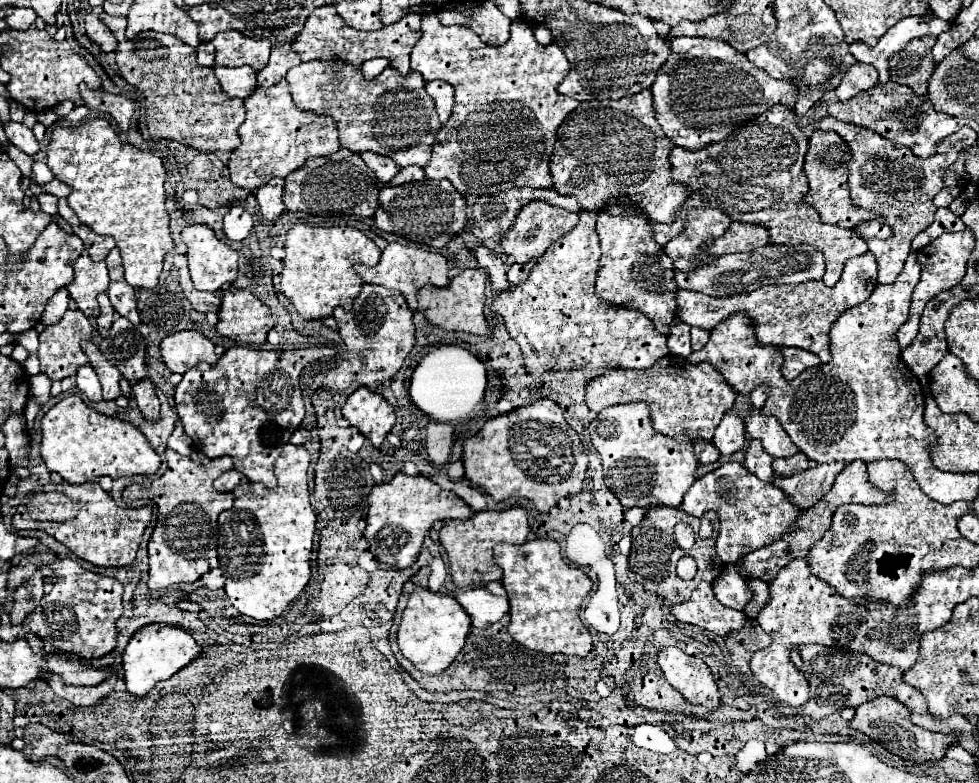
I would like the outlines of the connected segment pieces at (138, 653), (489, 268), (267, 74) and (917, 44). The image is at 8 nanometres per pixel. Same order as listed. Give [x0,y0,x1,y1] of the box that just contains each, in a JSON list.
[[123,623,201,697],[471,245,511,291],[257,45,291,87],[889,37,935,95]]

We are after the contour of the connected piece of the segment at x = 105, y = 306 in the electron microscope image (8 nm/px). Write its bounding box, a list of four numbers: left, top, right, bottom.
[97,293,115,337]

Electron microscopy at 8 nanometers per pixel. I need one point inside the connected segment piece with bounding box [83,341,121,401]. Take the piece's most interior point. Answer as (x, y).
(108, 375)

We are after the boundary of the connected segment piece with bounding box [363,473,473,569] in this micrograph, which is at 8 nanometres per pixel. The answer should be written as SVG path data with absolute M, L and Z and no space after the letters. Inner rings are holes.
M397 473L389 483L379 483L371 489L367 497L367 527L363 537L379 563L393 569L405 569L417 561L425 533L437 519L465 519L465 515L473 515L473 511L455 493L441 489L427 477Z

